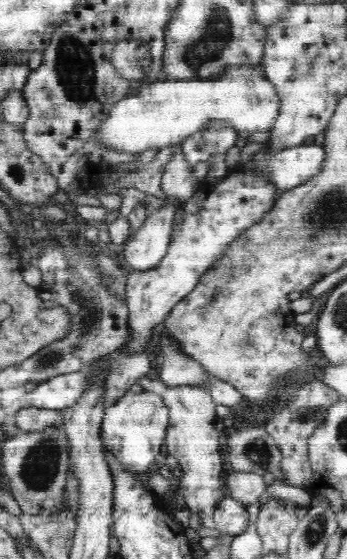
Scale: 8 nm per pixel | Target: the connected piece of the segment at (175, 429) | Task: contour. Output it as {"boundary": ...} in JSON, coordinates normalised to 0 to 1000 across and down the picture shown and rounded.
{"boundary":[[[409,671],[389,685],[412,699],[444,703],[473,716],[487,728],[487,755],[476,782],[478,800],[490,814],[513,821],[513,835],[530,850],[516,857],[513,877],[524,884],[530,905],[548,914],[571,914],[582,941],[608,945],[611,916],[631,900],[640,884],[640,839],[646,821],[634,810],[634,773],[622,769],[622,721],[594,699],[571,698],[548,689],[484,689],[467,678],[432,678]]]}

